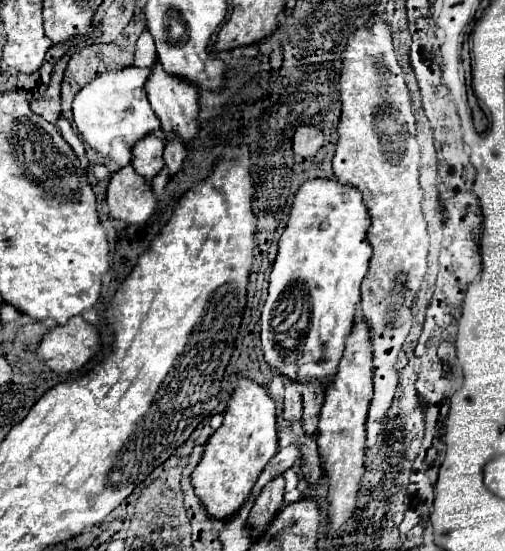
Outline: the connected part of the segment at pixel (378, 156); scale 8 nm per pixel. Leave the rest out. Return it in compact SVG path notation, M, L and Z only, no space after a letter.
M379 17L377 27L357 27L347 39L347 45L341 53L341 63L343 63L341 79L339 79L341 117L337 123L339 141L333 157L333 171L337 181L351 183L363 193L363 203L367 205L371 215L371 227L367 231L367 239L373 247L373 255L371 255L367 277L361 283L361 315L371 325L371 341L375 355L373 357L375 395L371 399L371 407L365 423L365 431L367 431L365 445L373 447L381 431L381 419L385 417L385 411L391 407L391 401L395 397L395 387L397 387L395 361L413 325L409 309L427 269L429 239L427 239L427 223L421 213L423 189L419 185L419 145L415 141L415 117L411 111L411 99L403 79L403 71L395 57L389 25Z

